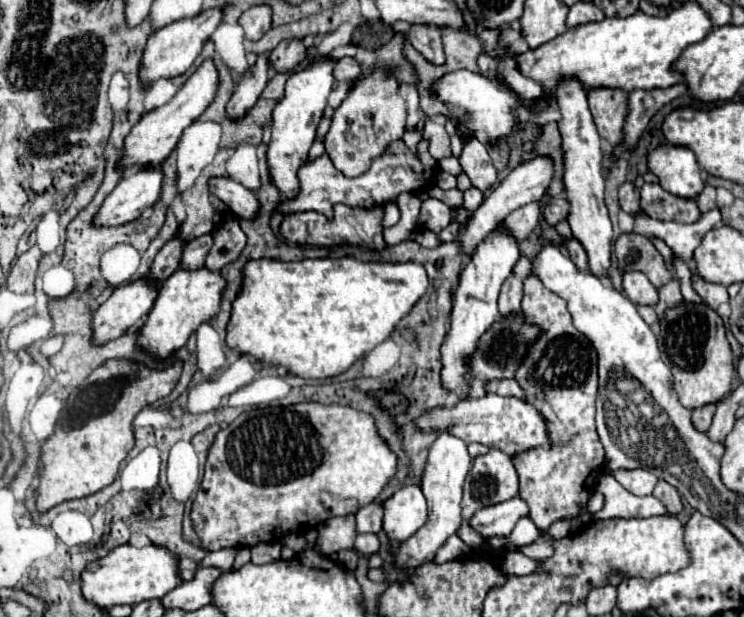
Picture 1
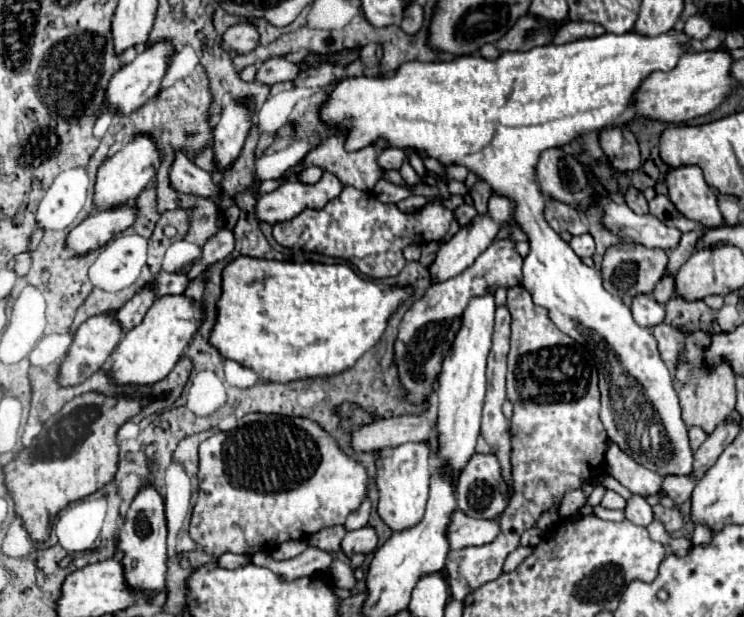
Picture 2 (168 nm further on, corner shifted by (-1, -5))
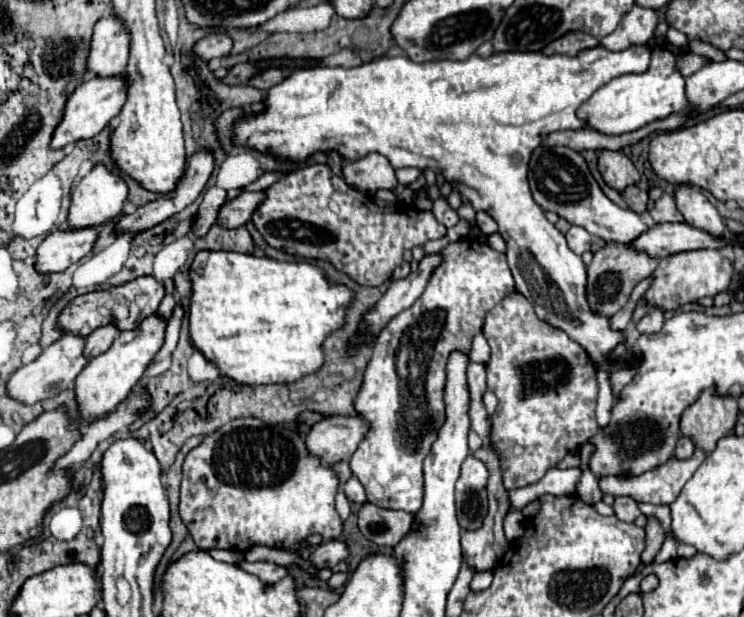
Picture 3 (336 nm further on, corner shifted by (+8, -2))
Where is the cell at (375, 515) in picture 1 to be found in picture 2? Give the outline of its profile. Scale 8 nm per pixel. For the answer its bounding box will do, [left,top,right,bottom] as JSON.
[341,526,377,558]

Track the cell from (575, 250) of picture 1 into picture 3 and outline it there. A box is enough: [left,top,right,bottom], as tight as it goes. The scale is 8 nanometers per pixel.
[566,225,592,255]

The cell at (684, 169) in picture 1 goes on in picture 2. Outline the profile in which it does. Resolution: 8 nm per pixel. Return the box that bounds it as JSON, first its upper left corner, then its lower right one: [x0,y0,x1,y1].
[667,166,723,228]

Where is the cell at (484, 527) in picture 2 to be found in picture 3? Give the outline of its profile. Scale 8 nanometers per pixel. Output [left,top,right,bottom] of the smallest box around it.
[358,503,416,547]

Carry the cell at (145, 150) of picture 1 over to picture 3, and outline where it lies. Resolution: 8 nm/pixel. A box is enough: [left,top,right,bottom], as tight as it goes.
[68,163,128,229]

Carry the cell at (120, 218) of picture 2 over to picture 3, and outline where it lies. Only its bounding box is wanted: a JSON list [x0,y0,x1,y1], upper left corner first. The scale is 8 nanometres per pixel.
[36,227,98,273]

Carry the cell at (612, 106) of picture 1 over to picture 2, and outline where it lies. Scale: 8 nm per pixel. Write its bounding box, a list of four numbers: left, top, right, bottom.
[599,128,641,174]

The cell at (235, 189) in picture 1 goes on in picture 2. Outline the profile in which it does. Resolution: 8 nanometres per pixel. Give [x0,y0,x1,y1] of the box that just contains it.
[169,152,219,198]

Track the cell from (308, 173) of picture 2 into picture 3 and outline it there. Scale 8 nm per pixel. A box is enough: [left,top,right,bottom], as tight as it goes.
[252,163,446,287]

